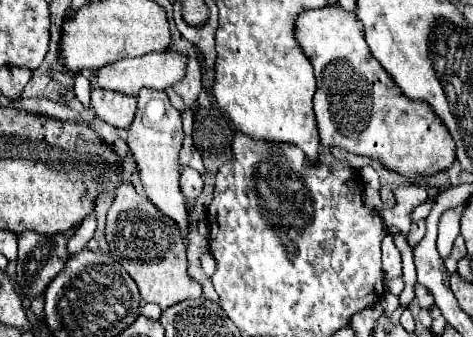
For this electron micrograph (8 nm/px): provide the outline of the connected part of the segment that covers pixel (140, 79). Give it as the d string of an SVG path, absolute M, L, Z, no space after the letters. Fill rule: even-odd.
M168 49L168 53L150 53L140 59L124 59L124 61L104 65L96 69L94 77L90 79L90 87L92 89L112 89L112 91L120 91L120 93L136 97L142 87L166 89L174 85L178 79L184 77L184 69L186 69L186 57L180 55L178 51Z

